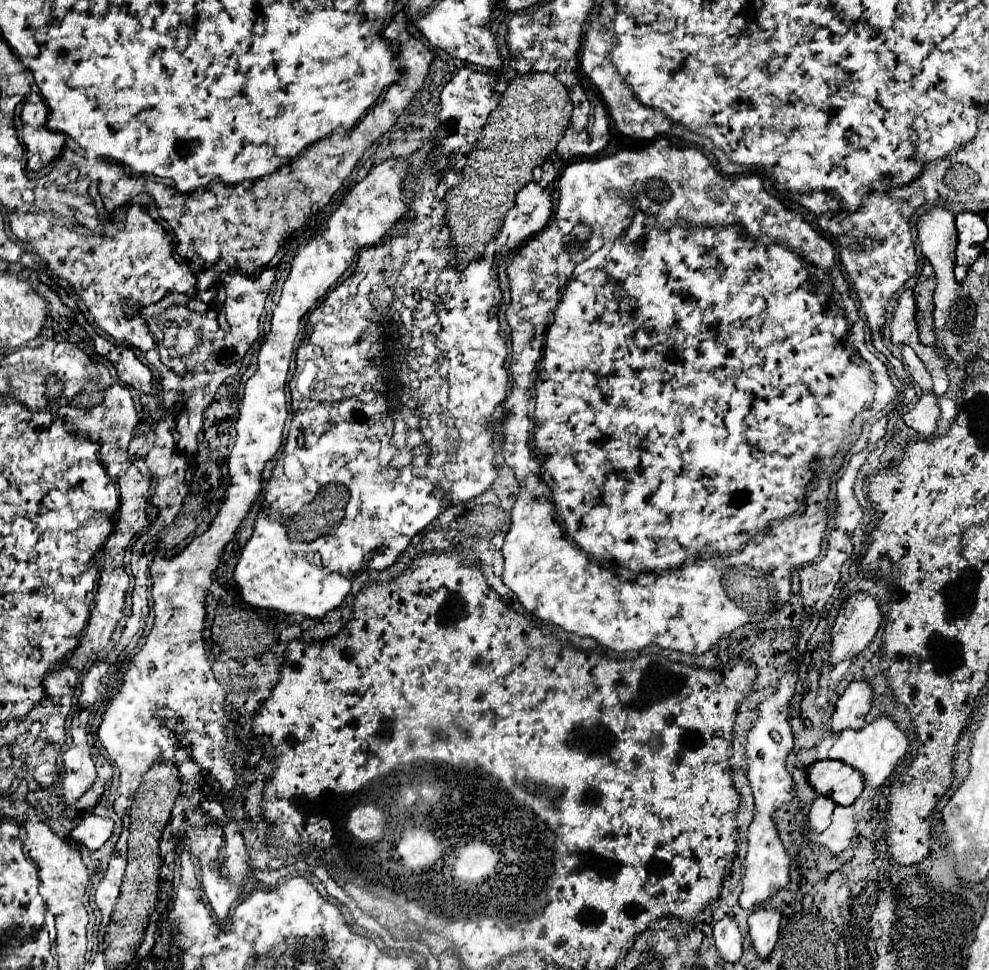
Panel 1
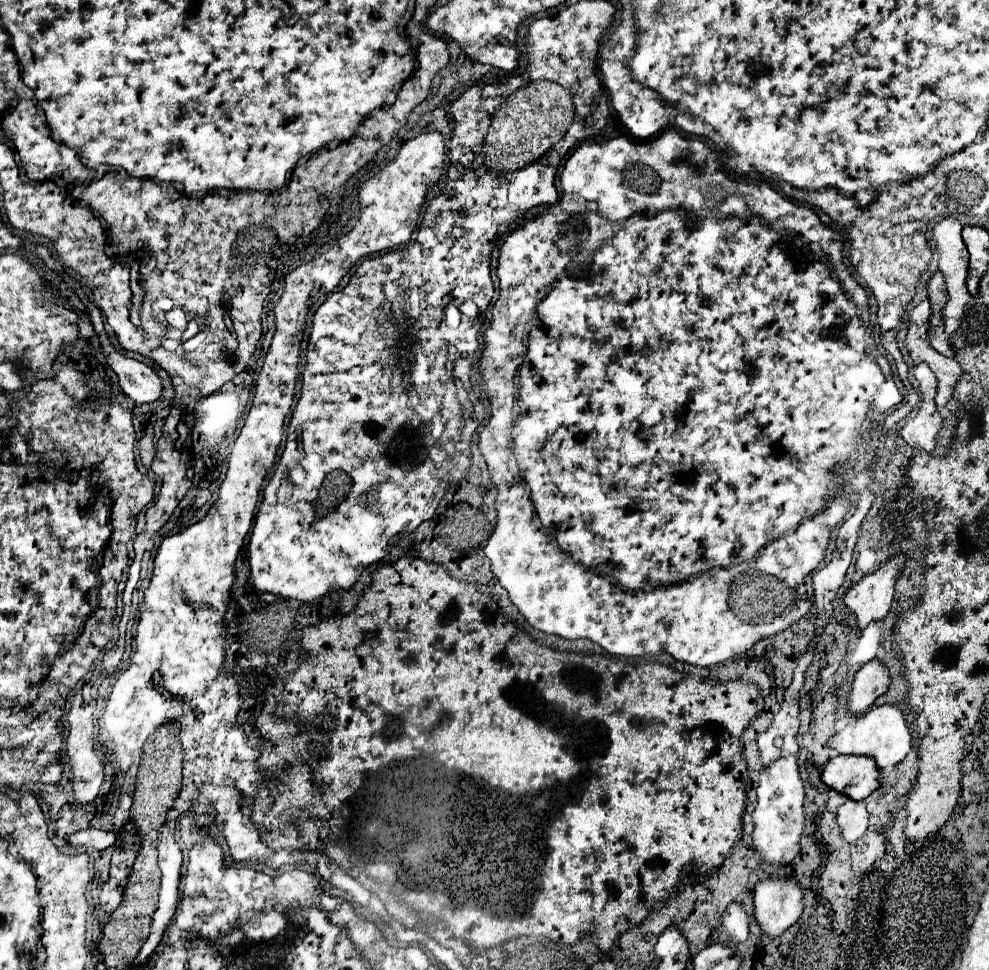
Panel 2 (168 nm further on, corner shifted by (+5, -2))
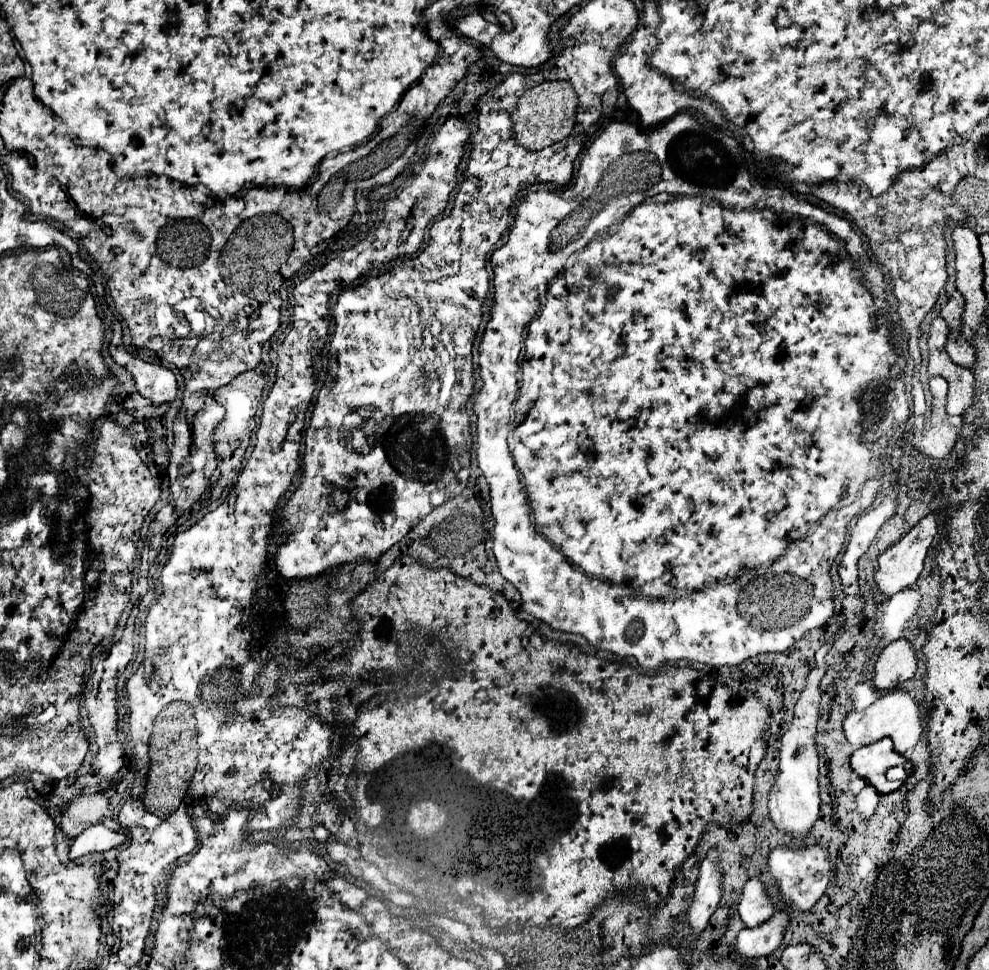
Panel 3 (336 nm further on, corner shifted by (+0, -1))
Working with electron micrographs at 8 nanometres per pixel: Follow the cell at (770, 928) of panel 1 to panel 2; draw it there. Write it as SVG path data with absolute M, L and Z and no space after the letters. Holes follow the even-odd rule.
M769 878L755 886L755 914L759 928L769 938L781 936L803 912L803 892L795 880Z

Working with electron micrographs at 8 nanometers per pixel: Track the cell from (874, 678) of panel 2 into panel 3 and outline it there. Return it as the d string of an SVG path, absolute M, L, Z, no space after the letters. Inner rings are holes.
M898 639L890 643L878 657L874 685L878 689L894 689L898 683L914 677L916 667L918 659L912 643L906 639Z

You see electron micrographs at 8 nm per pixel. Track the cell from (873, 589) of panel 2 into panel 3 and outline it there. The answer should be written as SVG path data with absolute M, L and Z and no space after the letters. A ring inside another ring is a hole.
M930 513L926 515L918 525L914 525L908 535L898 541L896 545L888 547L880 557L878 557L878 569L876 569L876 583L878 587L882 589L882 593L886 597L892 597L894 593L898 593L900 589L906 589L910 585L916 583L920 571L922 571L922 563L924 563L924 557L928 553L928 547L932 545L932 539L934 535L938 533L938 515L936 513Z

